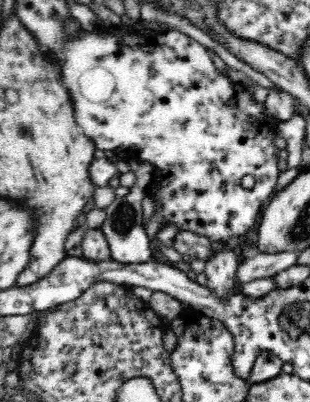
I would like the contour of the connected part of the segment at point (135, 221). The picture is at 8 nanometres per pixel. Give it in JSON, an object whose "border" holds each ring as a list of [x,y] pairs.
{"border":[[[130,160],[129,162],[130,170],[136,175],[136,182],[129,189],[127,195],[116,198],[109,207],[104,209],[106,218],[101,228],[110,247],[111,259],[123,264],[140,264],[153,259],[149,237],[143,228],[143,213],[141,212],[141,201],[152,191],[153,166],[138,160]]]}

